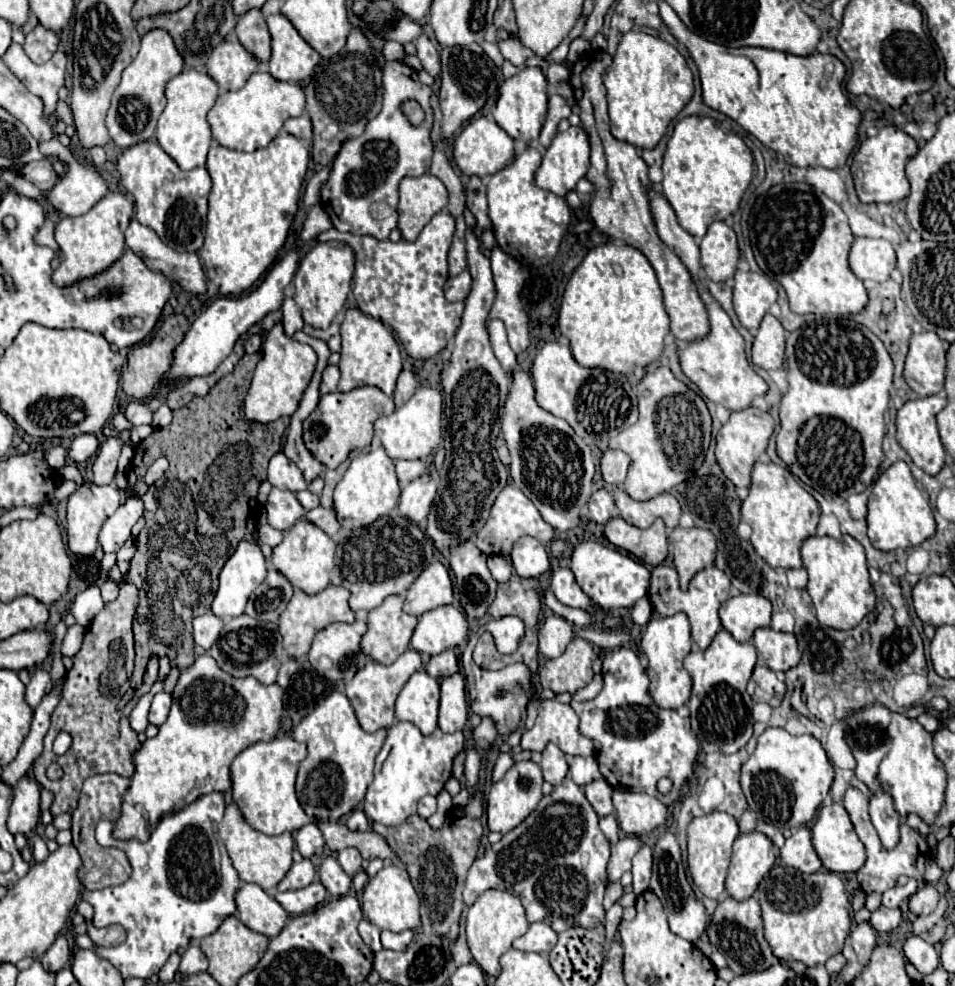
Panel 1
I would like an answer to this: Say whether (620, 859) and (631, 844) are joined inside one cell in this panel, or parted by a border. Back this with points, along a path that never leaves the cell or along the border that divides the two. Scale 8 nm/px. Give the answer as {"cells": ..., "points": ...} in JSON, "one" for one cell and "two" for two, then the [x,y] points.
{"cells":"one","points":[[623,851]]}

